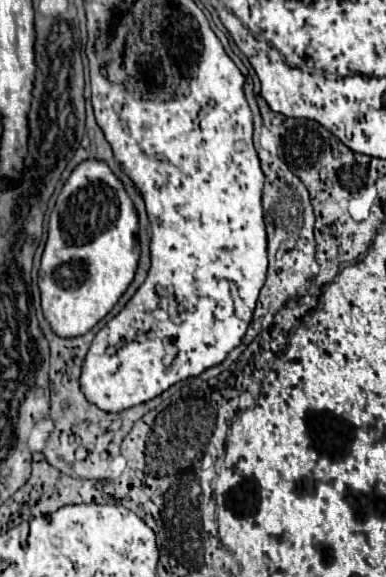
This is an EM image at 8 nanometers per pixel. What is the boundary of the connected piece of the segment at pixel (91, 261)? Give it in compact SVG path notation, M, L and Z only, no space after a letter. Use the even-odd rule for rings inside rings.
M94 158L80 162L50 214L48 242L38 274L42 310L56 334L64 338L86 334L114 308L138 268L138 230L136 206L110 166Z

